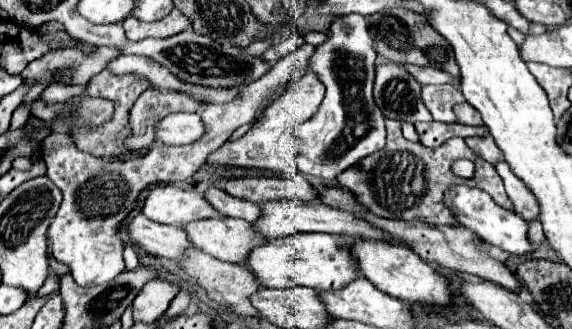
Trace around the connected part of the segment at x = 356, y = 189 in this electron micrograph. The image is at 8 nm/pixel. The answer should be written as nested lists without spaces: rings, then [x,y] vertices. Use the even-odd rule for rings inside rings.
[[[385,119],[385,125],[387,125],[385,149],[363,157],[359,163],[355,163],[351,169],[345,169],[337,177],[339,185],[353,191],[359,197],[359,201],[367,205],[375,215],[387,219],[405,219],[405,221],[425,219],[431,225],[453,225],[455,217],[449,213],[449,209],[443,203],[443,191],[455,183],[479,187],[487,191],[501,207],[513,209],[513,203],[509,201],[503,189],[503,179],[499,177],[495,167],[475,157],[475,153],[471,153],[471,149],[465,145],[463,139],[453,137],[451,141],[445,141],[445,145],[437,149],[427,149],[425,145],[407,141],[401,133],[399,121]],[[455,159],[471,159],[475,163],[475,175],[471,179],[455,175],[451,171]]]

